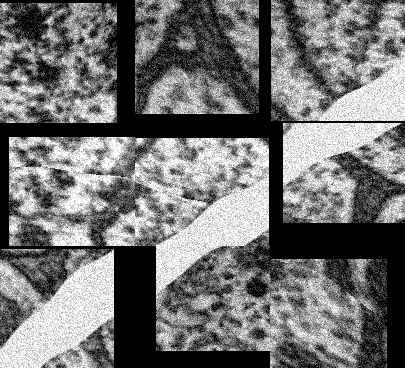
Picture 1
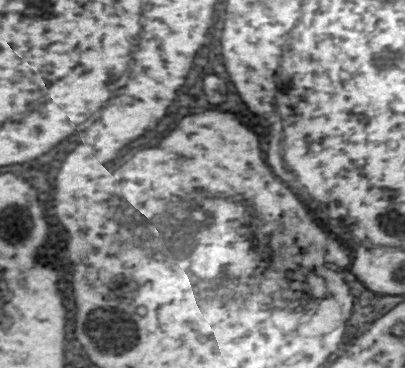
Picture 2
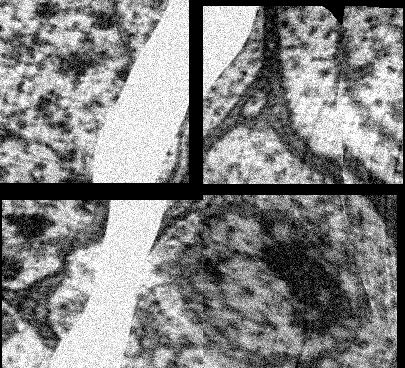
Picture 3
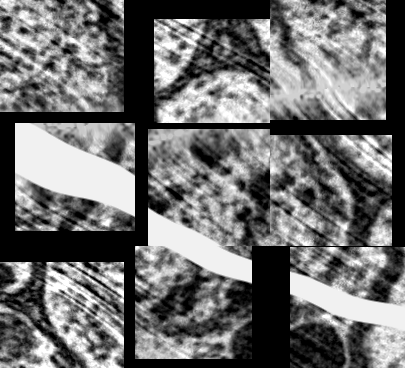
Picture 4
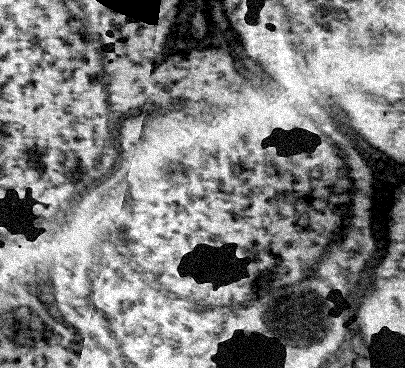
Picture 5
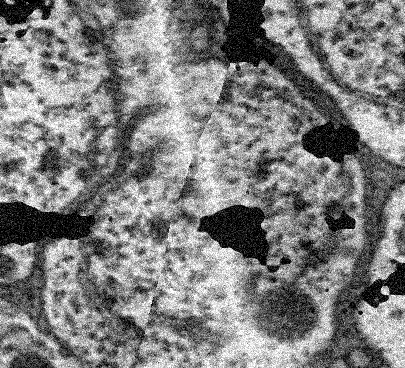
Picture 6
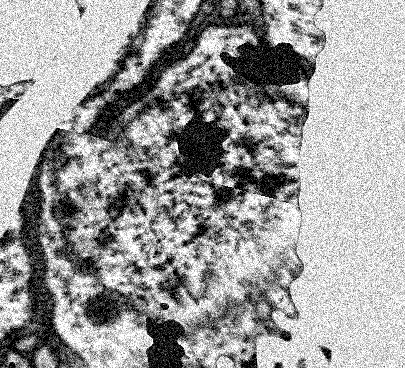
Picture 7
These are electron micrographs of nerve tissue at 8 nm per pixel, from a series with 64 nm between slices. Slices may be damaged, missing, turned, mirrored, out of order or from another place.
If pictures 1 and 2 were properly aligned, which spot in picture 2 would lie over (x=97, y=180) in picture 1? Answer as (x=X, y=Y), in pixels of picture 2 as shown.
(x=351, y=209)

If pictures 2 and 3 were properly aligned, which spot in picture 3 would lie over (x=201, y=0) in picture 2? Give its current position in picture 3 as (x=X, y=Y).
(x=288, y=30)

